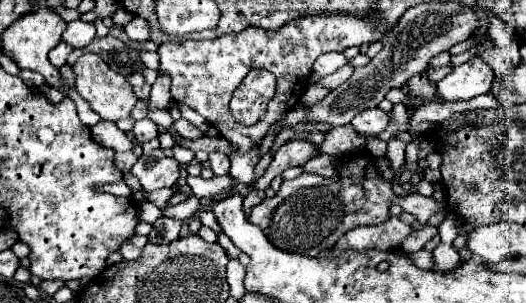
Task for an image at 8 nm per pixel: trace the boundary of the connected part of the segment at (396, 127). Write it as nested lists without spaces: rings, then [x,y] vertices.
[[[402,103],[395,104],[395,107],[392,109],[393,117],[381,134],[377,135],[379,139],[388,142],[391,139],[395,139],[401,131],[407,131],[409,129],[409,117],[407,117],[407,109]]]

